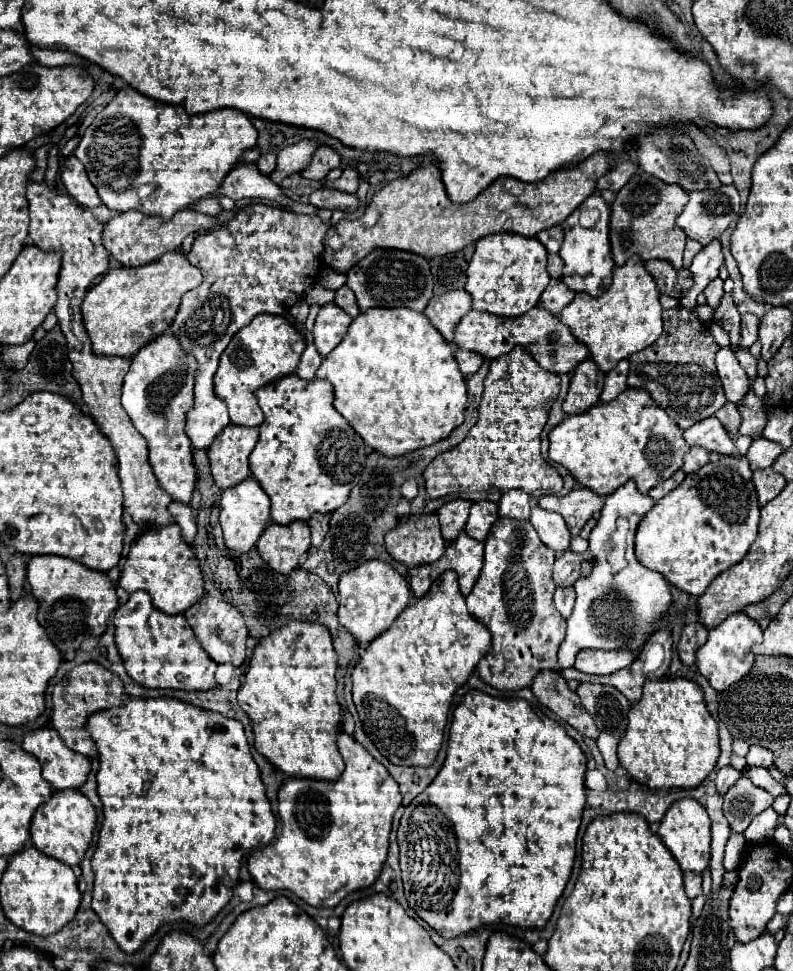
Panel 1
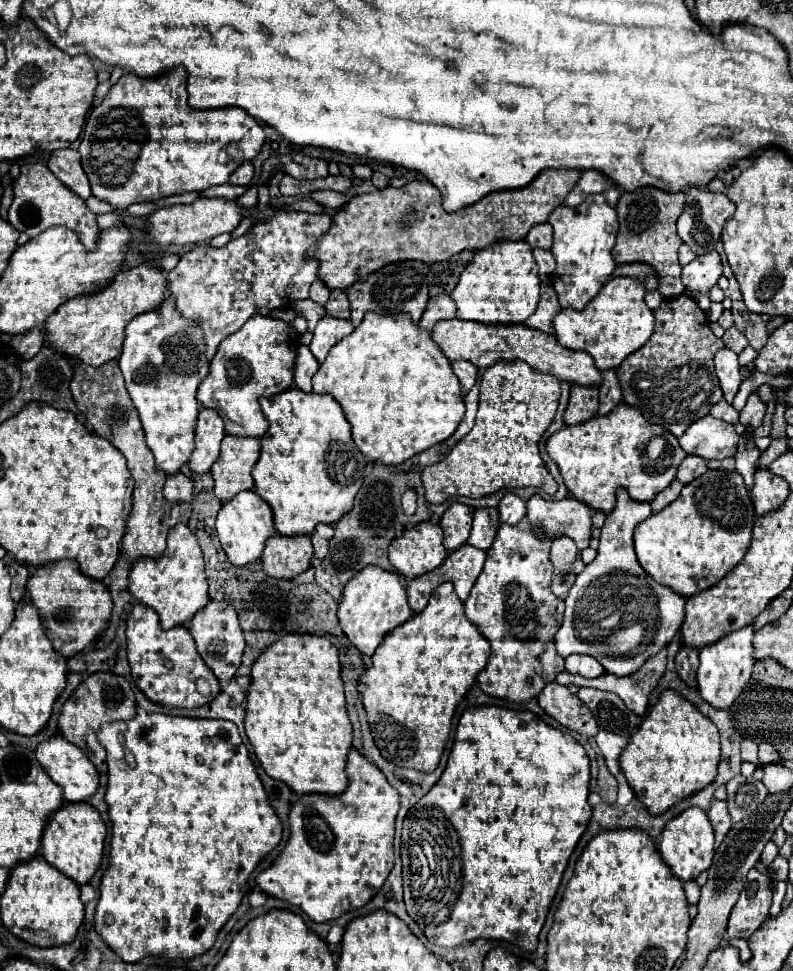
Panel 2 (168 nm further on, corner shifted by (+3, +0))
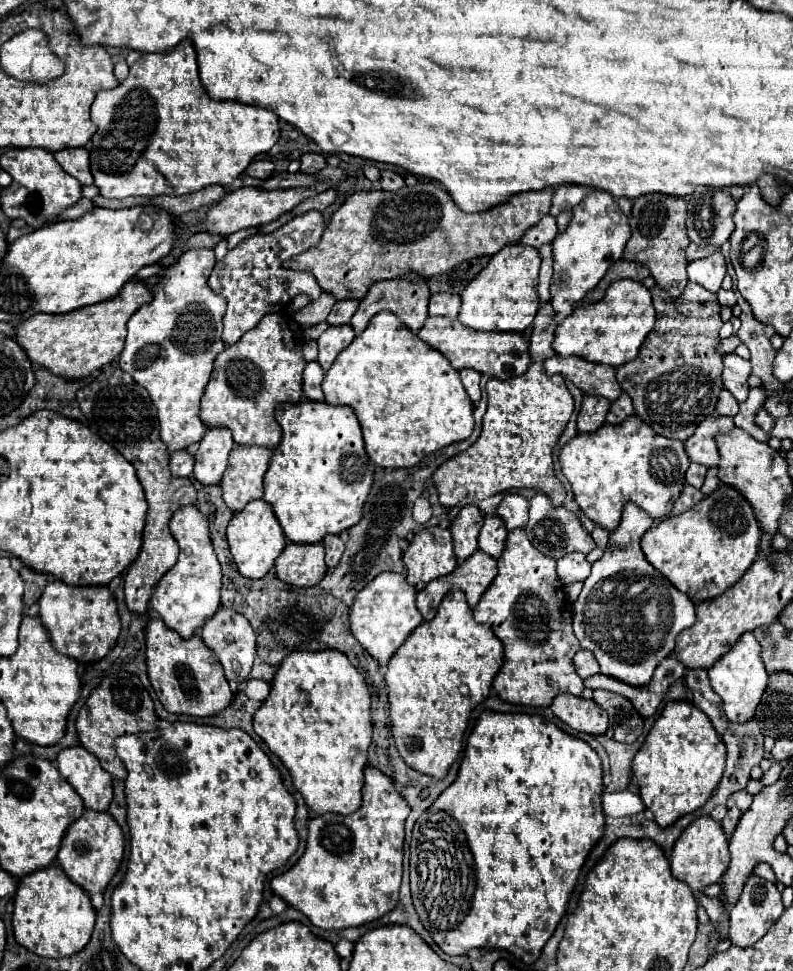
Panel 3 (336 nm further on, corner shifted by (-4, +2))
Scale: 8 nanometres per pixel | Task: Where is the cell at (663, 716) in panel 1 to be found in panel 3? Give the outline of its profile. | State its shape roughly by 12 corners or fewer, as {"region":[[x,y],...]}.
{"region":[[666,703],[632,775],[656,823],[700,809],[726,747],[692,703]]}

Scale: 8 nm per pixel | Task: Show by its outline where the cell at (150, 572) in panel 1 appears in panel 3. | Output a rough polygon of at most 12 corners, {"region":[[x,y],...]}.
{"region":[[178,509],[178,563],[150,607],[192,637],[220,609],[222,569],[208,519]]}

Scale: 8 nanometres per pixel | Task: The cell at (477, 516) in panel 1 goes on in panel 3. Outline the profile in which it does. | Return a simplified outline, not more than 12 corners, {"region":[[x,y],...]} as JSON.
{"region":[[486,517],[480,549],[494,559],[502,555],[508,529],[500,517]]}

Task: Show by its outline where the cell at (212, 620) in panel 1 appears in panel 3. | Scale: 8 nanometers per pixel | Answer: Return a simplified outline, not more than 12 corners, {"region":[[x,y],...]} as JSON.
{"region":[[220,607],[202,641],[228,681],[246,681],[256,657],[248,619]]}

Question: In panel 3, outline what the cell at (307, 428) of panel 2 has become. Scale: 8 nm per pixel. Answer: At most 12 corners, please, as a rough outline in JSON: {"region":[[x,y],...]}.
{"region":[[350,407],[276,409],[264,477],[292,543],[362,519],[376,465]]}

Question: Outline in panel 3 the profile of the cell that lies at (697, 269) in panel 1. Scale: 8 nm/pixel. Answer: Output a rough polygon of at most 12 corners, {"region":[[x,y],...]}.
{"region":[[724,255],[688,263],[688,279],[716,293],[726,275]]}

